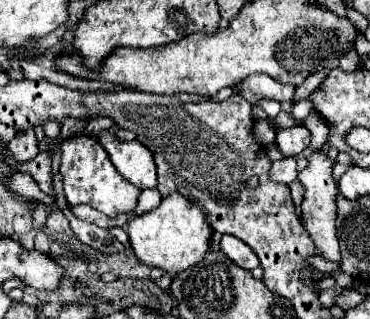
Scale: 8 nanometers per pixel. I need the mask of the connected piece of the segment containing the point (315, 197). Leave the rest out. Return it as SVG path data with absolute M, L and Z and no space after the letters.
M320 150L314 152L308 160L310 160L308 168L304 168L298 174L298 180L306 188L306 194L304 194L304 200L302 200L302 206L300 206L302 208L300 220L302 220L302 226L306 228L306 232L310 234L310 238L314 240L314 246L318 248L318 256L328 260L328 262L340 264L342 256L340 256L340 244L338 244L336 228L334 228L334 220L336 220L336 204L334 204L334 200L336 200L336 194L338 194L336 180L332 178L332 166L334 164Z

